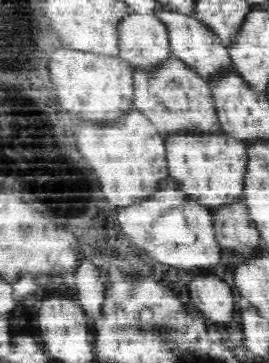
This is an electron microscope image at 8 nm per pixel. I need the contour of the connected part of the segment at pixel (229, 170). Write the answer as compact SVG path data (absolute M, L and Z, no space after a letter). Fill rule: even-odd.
M221 132L214 136L175 134L166 139L169 179L178 191L216 212L222 207L244 203L247 171L251 159L249 144Z

